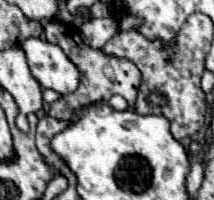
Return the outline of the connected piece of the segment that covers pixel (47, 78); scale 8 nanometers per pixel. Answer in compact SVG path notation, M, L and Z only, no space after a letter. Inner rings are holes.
M32 37L22 43L32 75L46 89L54 89L60 95L76 91L80 83L80 73L76 65L64 55L60 47L44 39Z

